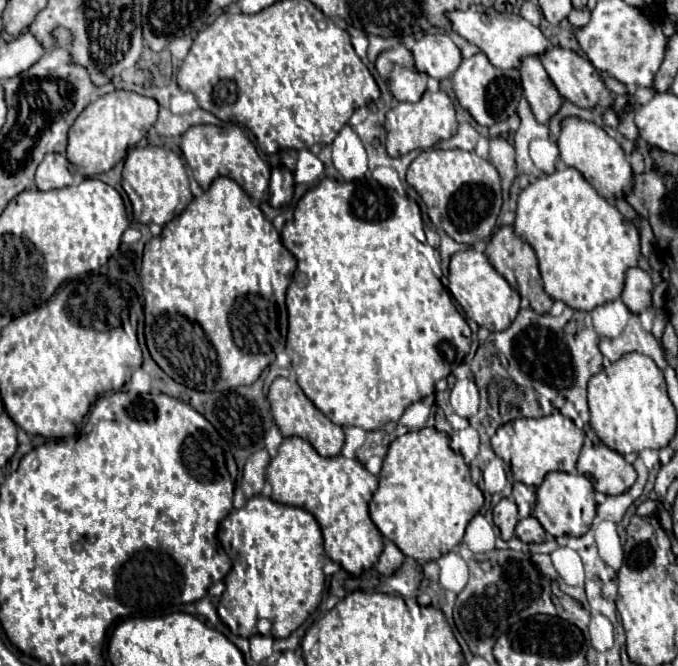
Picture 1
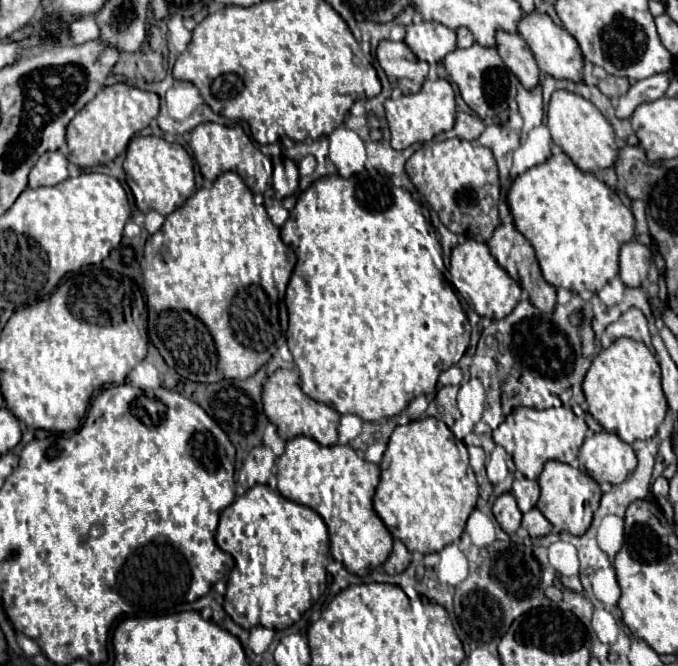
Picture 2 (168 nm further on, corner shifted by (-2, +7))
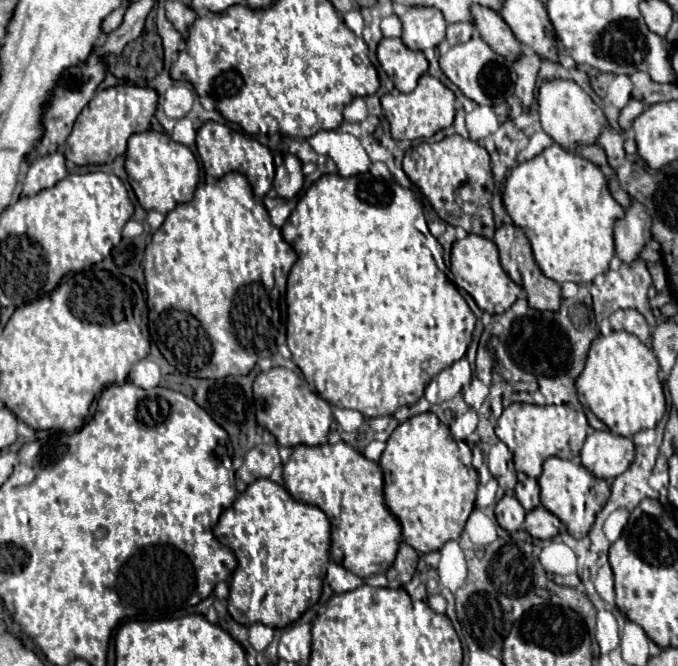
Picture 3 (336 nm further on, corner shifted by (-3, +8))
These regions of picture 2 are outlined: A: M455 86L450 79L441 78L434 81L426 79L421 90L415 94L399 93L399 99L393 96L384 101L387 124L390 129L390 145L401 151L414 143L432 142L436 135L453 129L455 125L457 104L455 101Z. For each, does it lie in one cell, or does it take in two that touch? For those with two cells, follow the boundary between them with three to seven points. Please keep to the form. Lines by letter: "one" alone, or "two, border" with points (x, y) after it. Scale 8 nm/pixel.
A: one

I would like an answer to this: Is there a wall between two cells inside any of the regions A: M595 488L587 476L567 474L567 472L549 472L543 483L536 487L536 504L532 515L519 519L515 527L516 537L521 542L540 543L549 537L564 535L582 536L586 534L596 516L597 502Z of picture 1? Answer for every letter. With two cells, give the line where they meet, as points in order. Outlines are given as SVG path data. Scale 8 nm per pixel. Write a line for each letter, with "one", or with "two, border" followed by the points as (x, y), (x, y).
A: two, border (531, 515), (539, 522), (549, 536)

